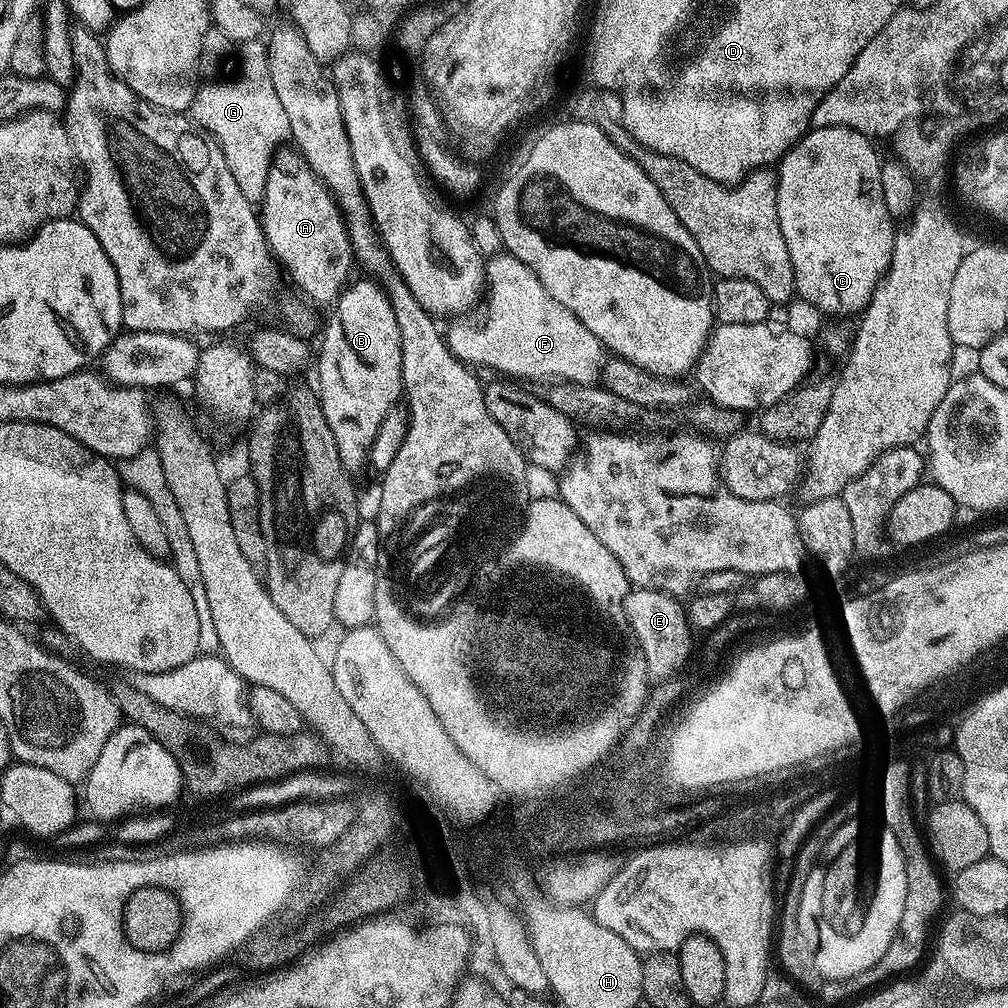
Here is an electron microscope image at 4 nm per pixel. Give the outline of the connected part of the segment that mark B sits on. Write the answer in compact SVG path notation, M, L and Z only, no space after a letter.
M368 278L363 279L357 284L349 283L335 297L336 305L324 324L324 337L320 340L320 357L317 360L315 357L314 360L317 384L315 387L318 389L322 414L326 414L326 426L330 426L330 434L334 434L338 458L342 458L345 468L353 474L359 473L359 468L369 463L372 443L382 426L382 418L386 418L388 411L401 403L404 386L402 346L398 322L394 322L392 304L379 283Z

